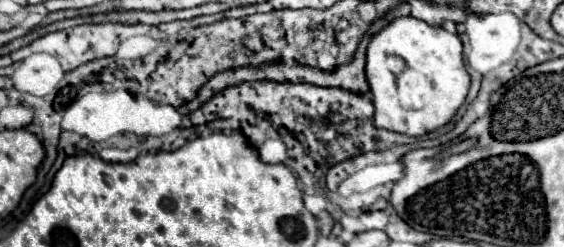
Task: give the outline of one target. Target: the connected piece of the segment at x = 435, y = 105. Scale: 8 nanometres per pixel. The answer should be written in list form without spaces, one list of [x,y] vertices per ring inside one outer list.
[[[400,17],[372,37],[366,51],[366,77],[370,93],[374,95],[374,125],[412,137],[444,127],[462,107],[470,89],[470,75],[464,67],[462,41],[458,35],[452,35],[442,27],[430,27],[414,17]]]

